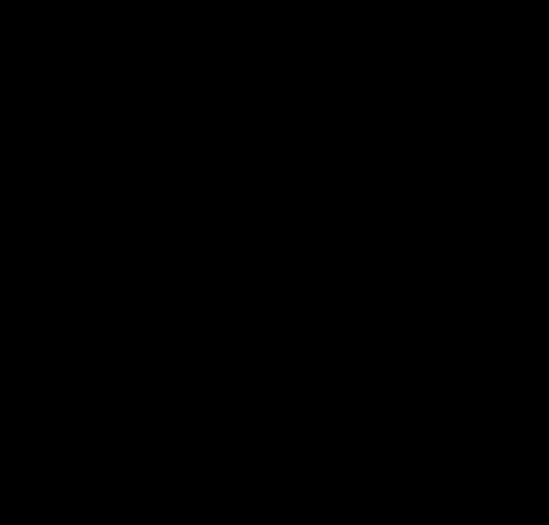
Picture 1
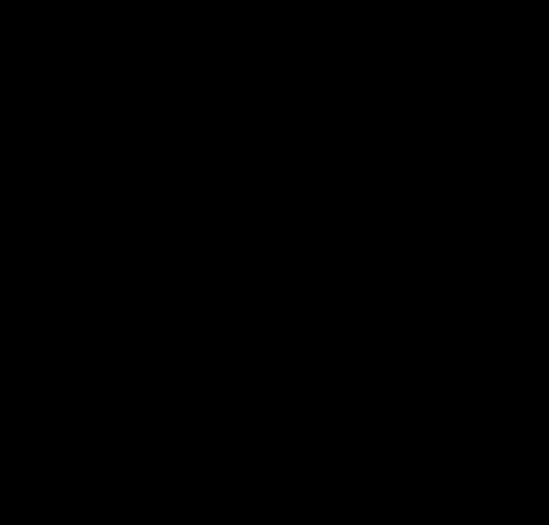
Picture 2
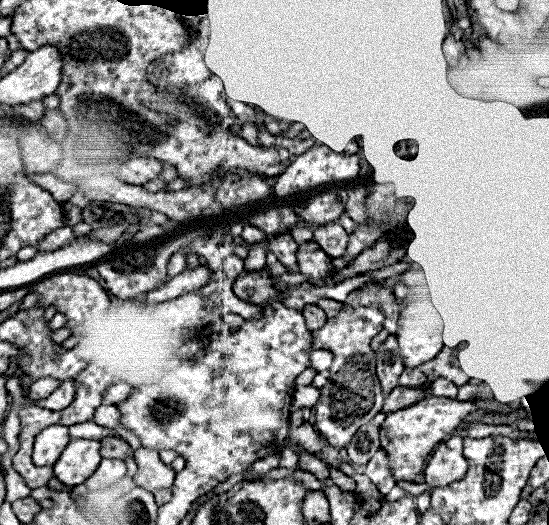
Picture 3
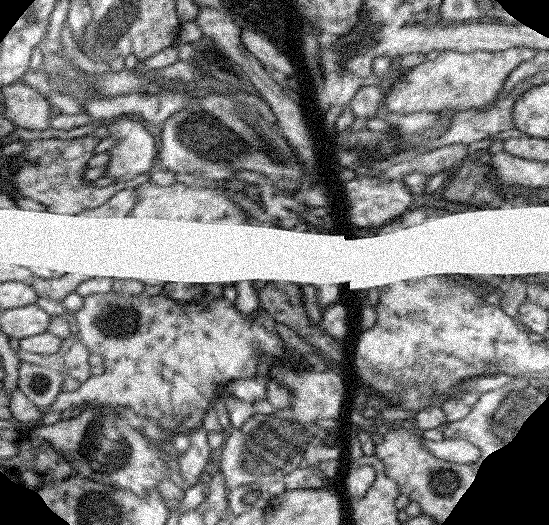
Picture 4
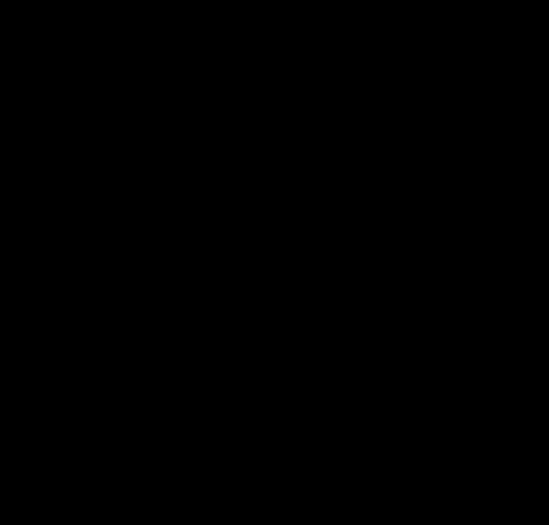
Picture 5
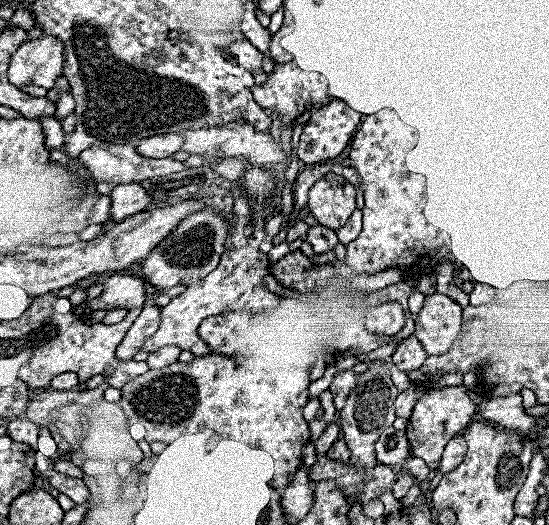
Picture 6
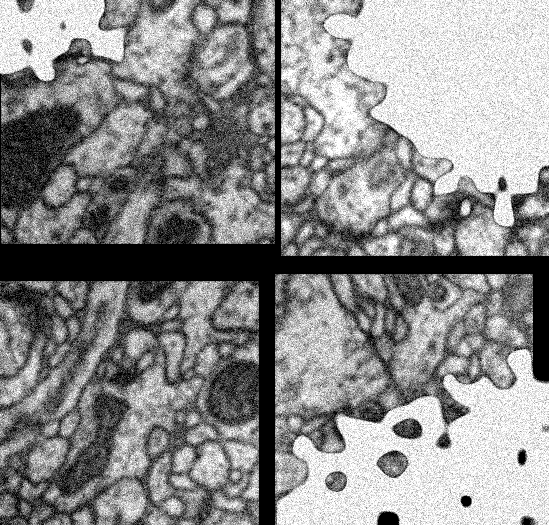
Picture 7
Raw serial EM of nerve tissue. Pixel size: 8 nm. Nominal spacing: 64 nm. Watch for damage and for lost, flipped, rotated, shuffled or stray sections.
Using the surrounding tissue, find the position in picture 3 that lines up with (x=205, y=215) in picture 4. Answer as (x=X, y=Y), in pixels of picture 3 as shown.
(x=187, y=317)

